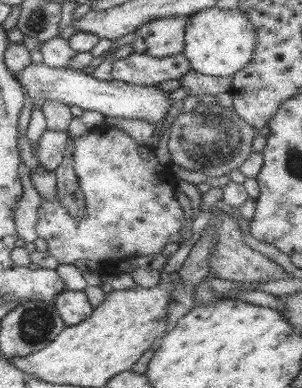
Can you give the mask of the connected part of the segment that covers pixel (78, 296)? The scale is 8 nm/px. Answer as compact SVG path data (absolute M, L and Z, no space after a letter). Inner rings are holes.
M65 289L54 297L52 304L65 326L78 325L87 320L94 310L84 291Z

